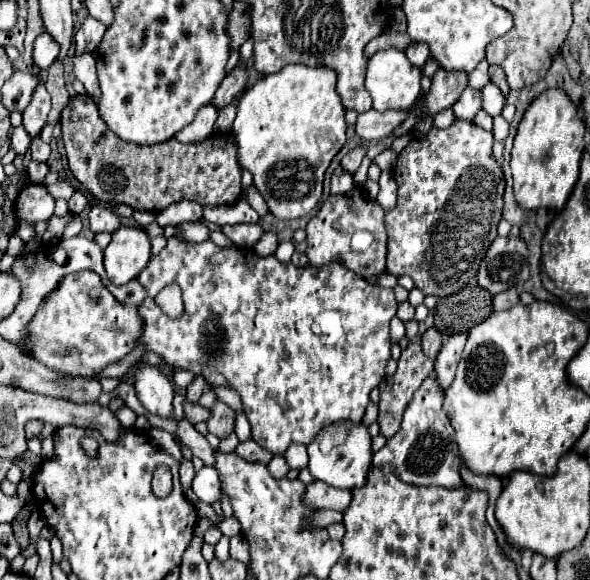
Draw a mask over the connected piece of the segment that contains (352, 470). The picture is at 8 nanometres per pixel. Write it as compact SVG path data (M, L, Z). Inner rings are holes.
M338 421L325 427L315 437L315 441L307 447L307 451L309 451L309 465L307 467L315 479L321 479L321 481L329 483L331 487L355 489L355 487L365 485L365 481L367 481L367 471L371 467L371 435L367 433L367 427L362 423L343 422L347 438L344 443L338 444L334 439L341 422Z

